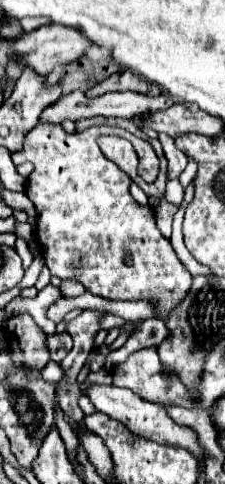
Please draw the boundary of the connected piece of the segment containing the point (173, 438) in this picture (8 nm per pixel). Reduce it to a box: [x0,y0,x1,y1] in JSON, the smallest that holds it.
[85,385,203,459]

